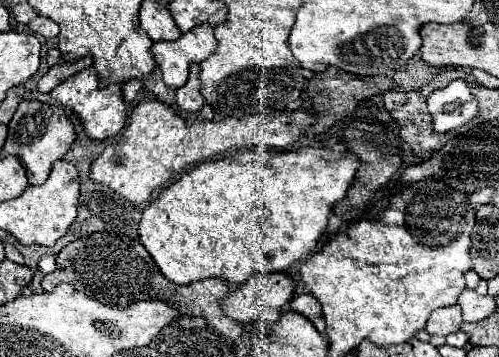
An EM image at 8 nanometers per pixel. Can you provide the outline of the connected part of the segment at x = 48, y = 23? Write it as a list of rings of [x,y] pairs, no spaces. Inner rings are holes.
[[[36,17],[34,21],[28,23],[28,27],[30,27],[30,31],[32,31],[34,35],[46,37],[46,39],[56,37],[56,35],[60,33],[60,27],[58,27],[52,19],[48,19],[48,17]]]

